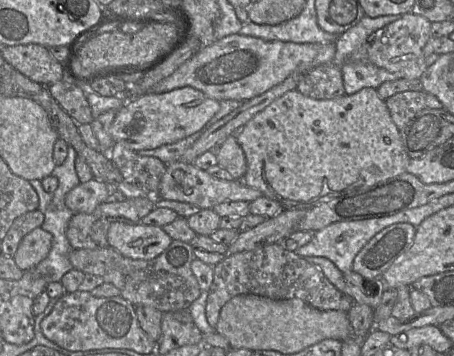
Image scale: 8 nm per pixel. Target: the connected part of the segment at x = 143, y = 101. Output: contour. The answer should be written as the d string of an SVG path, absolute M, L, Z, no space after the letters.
M191 86L161 94L145 93L139 97L128 97L117 111L109 133L113 142L119 142L135 152L154 149L199 131L220 108L220 101Z

